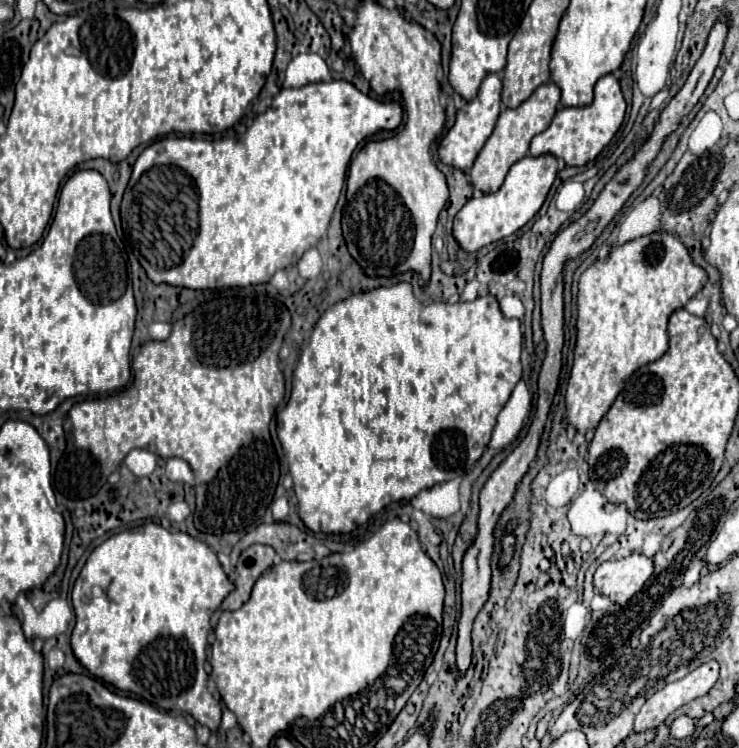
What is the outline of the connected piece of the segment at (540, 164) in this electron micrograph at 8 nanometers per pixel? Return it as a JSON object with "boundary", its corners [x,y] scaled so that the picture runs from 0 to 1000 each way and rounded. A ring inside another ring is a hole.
{"boundary":[[[712,207],[701,218],[696,218],[685,234],[682,247],[663,261],[650,261],[639,263],[614,290],[614,320],[631,338],[650,336],[652,330],[677,322],[682,317],[696,314],[704,309],[733,277],[739,269],[739,261],[752,239],[752,210],[750,207],[731,207],[731,210],[717,210]]]}

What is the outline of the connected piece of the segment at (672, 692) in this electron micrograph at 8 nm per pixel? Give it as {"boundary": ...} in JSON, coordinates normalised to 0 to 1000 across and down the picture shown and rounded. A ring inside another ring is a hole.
{"boundary":[[[955,884],[945,894],[934,897],[926,908],[904,913],[899,921],[888,924],[866,948],[858,964],[858,977],[888,975],[907,953],[917,945],[955,929],[972,908],[972,886]]]}

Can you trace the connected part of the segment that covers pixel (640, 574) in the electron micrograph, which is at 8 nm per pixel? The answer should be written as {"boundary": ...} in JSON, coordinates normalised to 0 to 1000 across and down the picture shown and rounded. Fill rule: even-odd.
{"boundary":[[[855,739],[844,747],[825,747],[815,753],[804,766],[804,785],[809,793],[843,811],[871,785],[882,766],[882,747],[869,739]]]}

